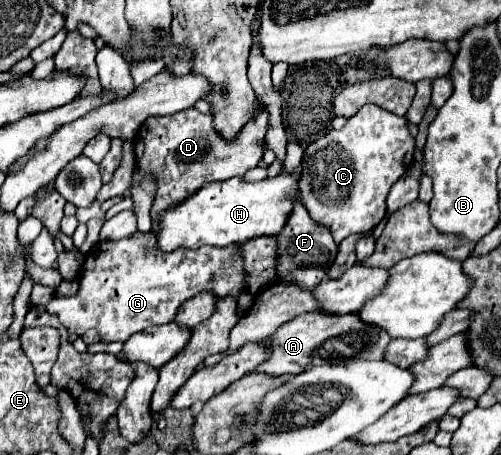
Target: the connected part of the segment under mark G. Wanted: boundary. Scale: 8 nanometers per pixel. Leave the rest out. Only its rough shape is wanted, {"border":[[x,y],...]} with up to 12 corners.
{"border":[[135,233],[95,243],[71,333],[101,341],[173,321],[201,291],[247,291],[241,245],[165,253]]}

